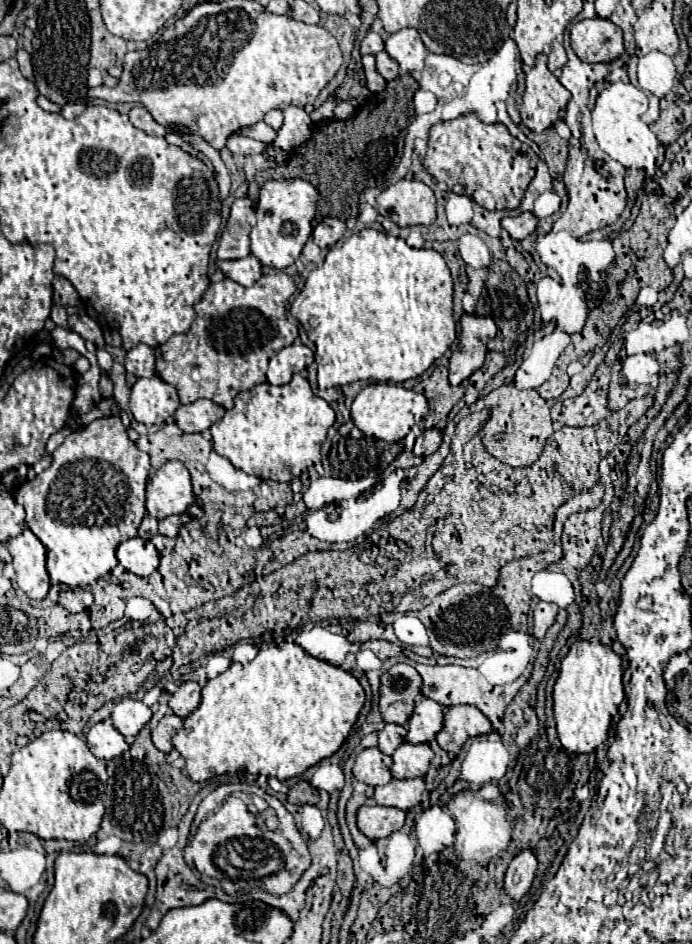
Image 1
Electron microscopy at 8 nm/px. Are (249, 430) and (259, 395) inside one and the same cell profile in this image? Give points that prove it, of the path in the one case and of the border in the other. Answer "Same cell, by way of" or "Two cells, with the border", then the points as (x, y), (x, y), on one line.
Same cell, by way of (256, 414)

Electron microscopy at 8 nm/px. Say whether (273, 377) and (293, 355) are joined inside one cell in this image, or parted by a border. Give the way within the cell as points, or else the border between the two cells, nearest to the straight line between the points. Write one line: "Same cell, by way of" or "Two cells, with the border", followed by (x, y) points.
Same cell, by way of (285, 363)

